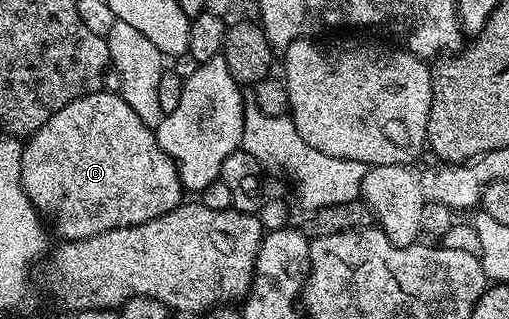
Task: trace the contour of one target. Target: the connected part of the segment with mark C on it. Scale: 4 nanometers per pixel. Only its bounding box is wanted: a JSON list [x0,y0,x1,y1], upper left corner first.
[21,89,184,242]

